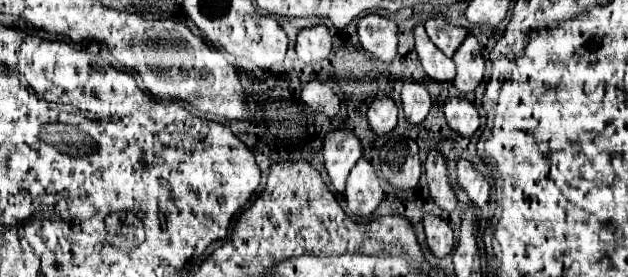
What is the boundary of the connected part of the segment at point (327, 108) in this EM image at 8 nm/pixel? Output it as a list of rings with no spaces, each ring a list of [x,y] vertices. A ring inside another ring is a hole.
[[[309,81],[303,89],[301,89],[301,99],[319,113],[325,113],[329,117],[335,117],[339,111],[339,97],[333,93],[333,89],[329,85],[325,85],[323,81]]]

